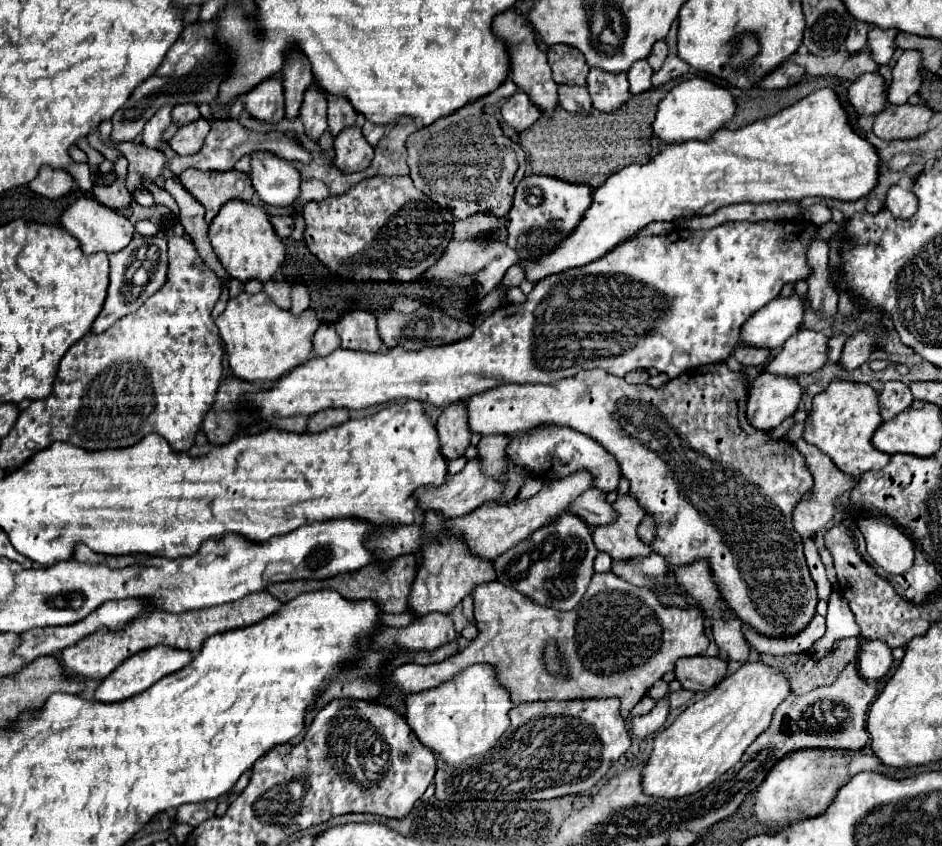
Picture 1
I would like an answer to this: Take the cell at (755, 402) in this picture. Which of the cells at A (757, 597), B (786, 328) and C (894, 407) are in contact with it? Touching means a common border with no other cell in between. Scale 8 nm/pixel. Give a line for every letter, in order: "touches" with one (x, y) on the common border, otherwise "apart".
A: touches (747, 418)
B: apart
C: apart

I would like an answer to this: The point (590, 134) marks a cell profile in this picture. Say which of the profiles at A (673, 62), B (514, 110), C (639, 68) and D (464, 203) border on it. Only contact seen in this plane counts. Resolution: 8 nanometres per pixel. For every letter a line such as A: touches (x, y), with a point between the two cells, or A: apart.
A: touches (663, 84)
B: touches (532, 125)
C: touches (641, 92)
D: touches (526, 154)

